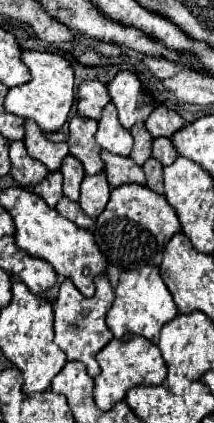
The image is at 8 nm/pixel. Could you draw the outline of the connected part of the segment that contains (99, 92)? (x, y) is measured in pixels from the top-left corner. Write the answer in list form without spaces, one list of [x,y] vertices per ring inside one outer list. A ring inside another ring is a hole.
[[[83,81],[77,89],[77,111],[81,117],[99,119],[101,109],[109,103],[107,85],[99,81]]]

